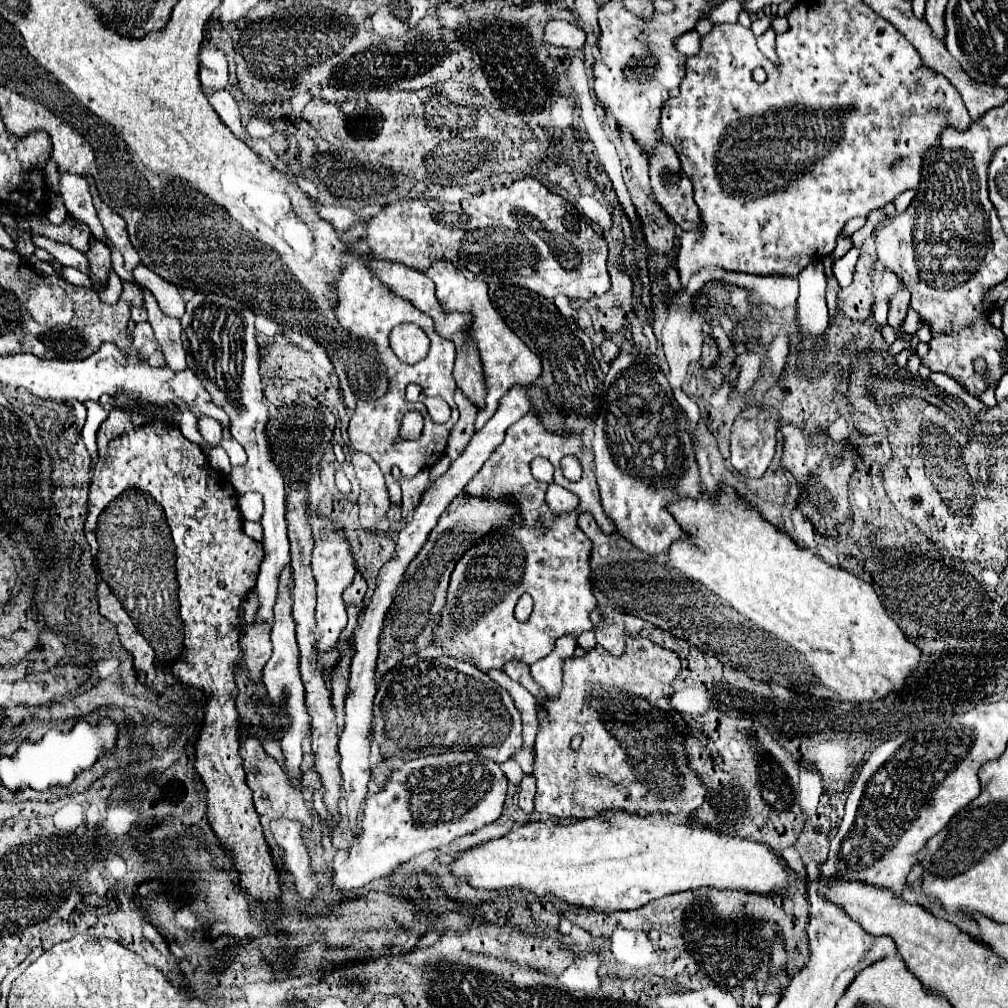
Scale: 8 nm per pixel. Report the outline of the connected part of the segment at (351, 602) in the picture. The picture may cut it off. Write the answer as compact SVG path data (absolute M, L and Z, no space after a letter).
M356 574L356 576L354 576L354 582L346 588L344 604L346 604L346 606L354 606L354 608L362 610L364 594L366 594L366 580L364 580L360 574Z

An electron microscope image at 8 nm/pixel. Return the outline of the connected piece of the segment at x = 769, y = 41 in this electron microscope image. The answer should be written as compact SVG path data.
M768 28L762 36L758 36L758 48L762 50L764 56L768 56L772 62L777 62L778 57L774 52L774 38L776 38L776 32L774 28Z

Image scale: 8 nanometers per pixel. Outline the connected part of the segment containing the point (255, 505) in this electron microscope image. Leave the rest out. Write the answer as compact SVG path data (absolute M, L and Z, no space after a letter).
M256 492L240 494L240 498L238 498L238 508L240 508L240 512L242 512L242 518L244 518L244 520L260 522L260 518L262 518L262 514L264 514L262 494L256 494Z

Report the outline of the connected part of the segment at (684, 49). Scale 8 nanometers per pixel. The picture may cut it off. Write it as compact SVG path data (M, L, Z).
M693 29L682 34L682 36L678 36L678 38L676 38L676 48L678 48L680 54L684 54L684 56L698 54L698 48L700 48L700 34Z

